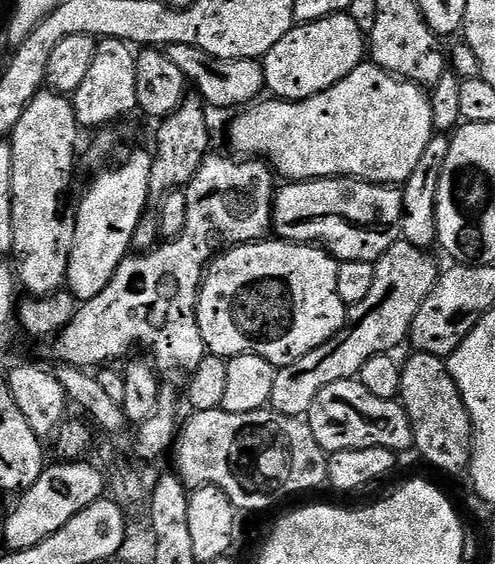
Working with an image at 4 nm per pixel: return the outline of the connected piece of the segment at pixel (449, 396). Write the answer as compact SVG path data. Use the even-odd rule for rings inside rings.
M413 351L412 357L403 361L400 373L402 386L398 402L406 410L410 418L410 430L415 451L420 451L420 456L428 464L433 464L440 472L460 472L469 467L472 462L472 419L466 410L466 402L450 374L445 357Z

